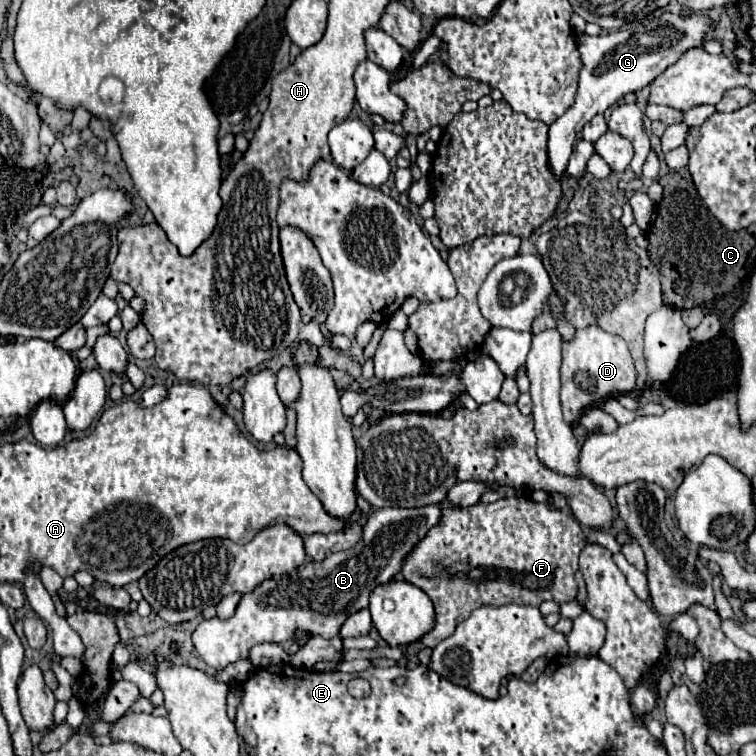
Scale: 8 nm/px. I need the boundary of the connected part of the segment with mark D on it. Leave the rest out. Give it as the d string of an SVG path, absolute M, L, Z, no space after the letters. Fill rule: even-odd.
M589 325L585 329L575 329L571 341L563 341L563 363L561 363L561 407L565 423L573 425L581 413L597 405L599 401L629 393L635 387L637 371L629 353L627 343L613 333L603 331L599 325Z

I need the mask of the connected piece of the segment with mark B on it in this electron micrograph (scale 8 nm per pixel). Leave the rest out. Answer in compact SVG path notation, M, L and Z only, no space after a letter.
M427 505L427 507L415 507L415 509L399 509L399 507L375 509L365 521L361 543L357 543L349 551L339 551L339 553L325 557L321 561L321 565L317 561L311 561L311 563L299 567L291 575L263 581L259 587L255 587L253 591L249 591L241 597L233 617L229 617L227 621L223 621L219 617L213 617L209 621L201 621L191 635L193 647L197 649L199 657L209 667L221 671L229 663L235 663L239 659L249 659L251 647L255 647L259 643L281 643L281 641L293 639L295 631L305 631L307 635L319 635L325 639L339 637L339 629L345 623L345 619L349 615L369 607L367 599L369 599L371 591L377 585L391 581L399 573L401 561L407 557L407 551L411 551L411 547L415 547L415 543L419 539L423 539L423 535L439 521L439 515L441 515L439 505Z

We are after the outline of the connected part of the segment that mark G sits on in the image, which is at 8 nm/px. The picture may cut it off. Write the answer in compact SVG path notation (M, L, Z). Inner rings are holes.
M661 11L653 19L629 23L617 31L607 31L605 35L587 35L579 37L579 53L581 53L581 71L579 71L579 91L573 107L559 117L553 125L549 125L549 169L557 181L567 171L567 163L575 145L577 133L583 125L597 113L603 113L607 107L615 105L627 93L637 93L647 87L655 77L659 77L667 67L677 63L681 55L693 47L701 47L711 29L715 29L715 21L707 13L687 13L673 15L669 11Z

